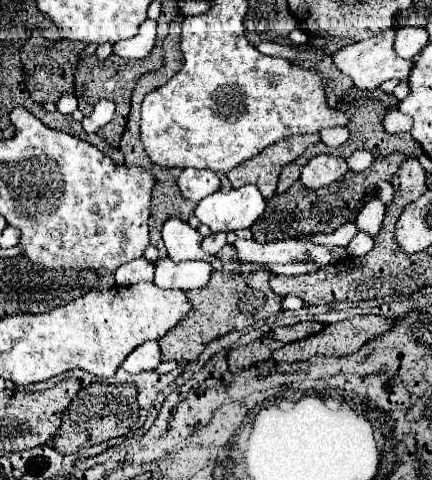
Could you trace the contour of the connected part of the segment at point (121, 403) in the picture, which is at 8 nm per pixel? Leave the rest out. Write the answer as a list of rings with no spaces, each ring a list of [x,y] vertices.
[[[92,383],[88,389],[82,389],[70,409],[62,417],[60,433],[54,437],[54,449],[62,455],[78,453],[84,447],[92,447],[98,443],[108,441],[110,437],[126,435],[130,427],[138,421],[138,389],[130,383],[122,385],[104,385],[104,383]]]

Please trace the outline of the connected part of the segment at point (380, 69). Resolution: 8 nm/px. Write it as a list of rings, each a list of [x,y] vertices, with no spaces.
[[[386,29],[378,35],[374,35],[374,39],[366,39],[366,41],[358,41],[358,43],[342,47],[338,53],[332,55],[332,61],[344,75],[348,75],[354,81],[354,85],[358,89],[370,89],[372,91],[380,83],[394,79],[394,77],[396,79],[408,79],[410,69],[412,69],[412,61],[406,61],[406,59],[396,55],[396,51],[392,47],[394,37],[396,37],[396,29]]]

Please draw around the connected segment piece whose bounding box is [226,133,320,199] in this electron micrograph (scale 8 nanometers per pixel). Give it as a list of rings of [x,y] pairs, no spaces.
[[[294,135],[288,139],[282,139],[270,147],[266,147],[260,155],[240,163],[234,167],[228,175],[228,181],[232,187],[240,187],[246,183],[258,185],[258,189],[264,193],[266,199],[270,199],[276,193],[276,181],[280,175],[280,169],[300,157],[310,145],[318,143],[320,135]]]

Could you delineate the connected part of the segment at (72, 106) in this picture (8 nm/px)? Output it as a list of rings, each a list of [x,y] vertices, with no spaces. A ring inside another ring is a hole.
[[[72,93],[64,95],[64,97],[58,101],[58,111],[60,111],[62,115],[70,115],[72,111],[76,111],[76,107],[78,107],[78,101],[76,101],[76,97],[74,97]]]

